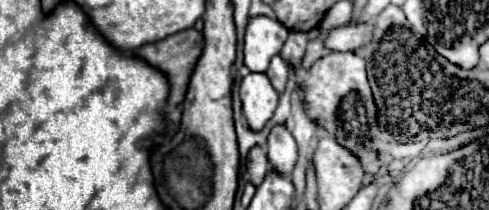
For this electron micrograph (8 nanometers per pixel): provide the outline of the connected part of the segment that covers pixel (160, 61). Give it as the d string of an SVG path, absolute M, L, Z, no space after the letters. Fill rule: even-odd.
M191 27L157 43L143 45L135 53L153 67L167 73L171 85L169 103L179 105L187 93L187 85L201 51L203 51L203 33ZM197 39L199 39L199 53L197 53Z

